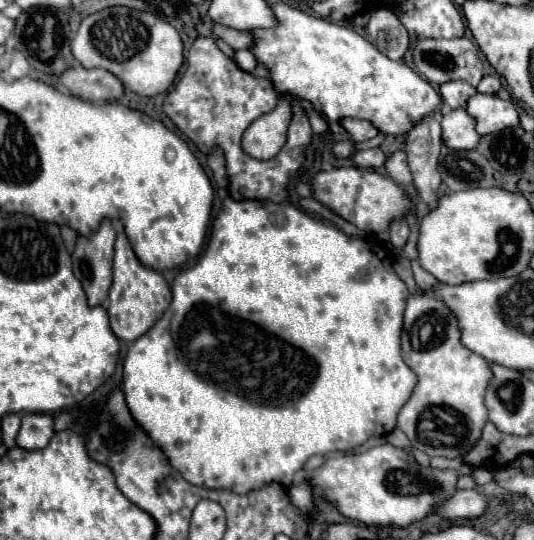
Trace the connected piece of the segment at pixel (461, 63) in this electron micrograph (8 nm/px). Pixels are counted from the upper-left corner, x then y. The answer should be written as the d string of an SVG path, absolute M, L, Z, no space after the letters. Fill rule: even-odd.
M467 37L463 39L423 39L423 43L411 43L413 45L413 67L427 77L431 83L447 83L447 81L467 81L469 85L477 87L477 83L483 77L483 65L477 53L477 47Z

